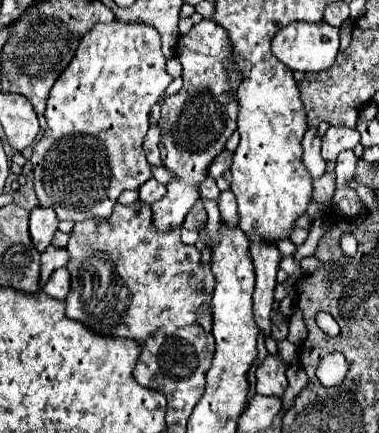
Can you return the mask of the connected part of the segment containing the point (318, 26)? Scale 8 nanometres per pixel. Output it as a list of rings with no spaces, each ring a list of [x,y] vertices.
[[[290,22],[272,38],[272,52],[290,70],[300,72],[326,70],[334,64],[338,54],[338,32],[340,28],[330,26],[328,22]]]

